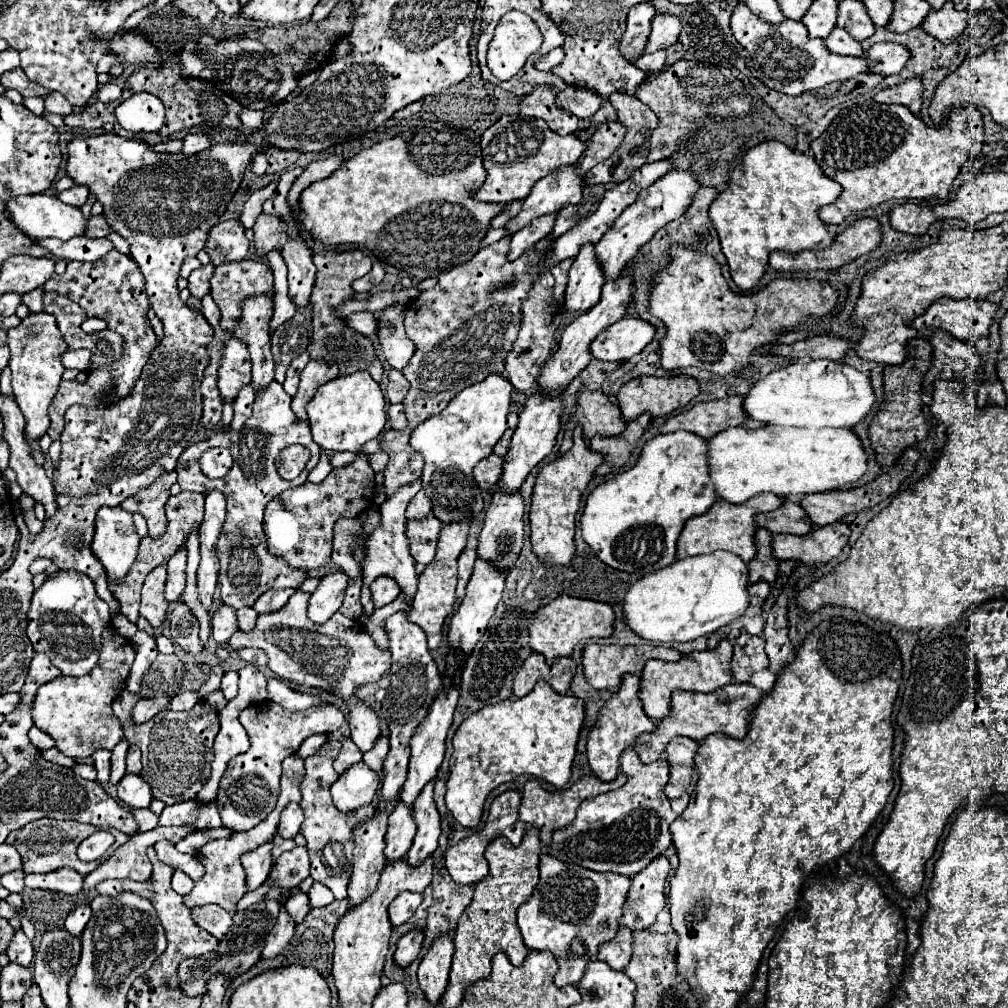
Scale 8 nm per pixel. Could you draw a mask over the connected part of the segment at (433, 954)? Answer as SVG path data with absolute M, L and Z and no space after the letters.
M440 934L438 938L434 938L430 950L426 952L418 968L420 988L424 990L428 1000L432 1000L432 1004L438 1004L440 996L448 986L452 954L454 954L454 944L450 934Z

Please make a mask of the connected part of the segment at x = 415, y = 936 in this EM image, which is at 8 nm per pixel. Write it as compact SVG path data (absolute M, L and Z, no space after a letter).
M410 930L406 936L398 940L398 948L394 952L394 966L396 968L408 968L422 948L422 930Z

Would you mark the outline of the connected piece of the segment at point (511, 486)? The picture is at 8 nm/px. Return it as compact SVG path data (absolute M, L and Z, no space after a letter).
M532 394L528 396L528 402L524 406L524 410L520 412L520 422L518 422L518 428L514 430L514 436L512 436L512 442L510 442L510 448L504 456L504 466L502 466L502 476L500 480L488 490L490 494L496 494L498 490L504 490L504 492L516 492L522 482L526 480L526 476L530 474L530 470L542 462L554 448L556 444L556 436L560 432L560 416L562 416L562 400L560 396L556 398L546 398L542 394Z

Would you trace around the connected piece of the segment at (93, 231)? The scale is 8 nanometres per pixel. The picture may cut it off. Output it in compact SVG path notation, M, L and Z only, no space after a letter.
M92 216L92 218L90 218L88 232L86 232L88 238L104 238L104 236L108 236L110 232L112 232L112 228L108 226L108 222L106 222L104 216Z

